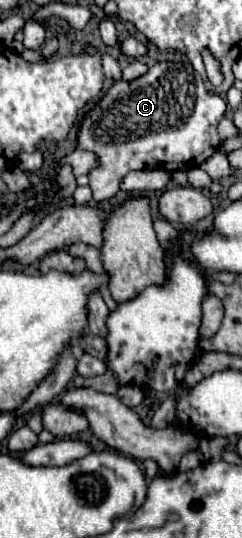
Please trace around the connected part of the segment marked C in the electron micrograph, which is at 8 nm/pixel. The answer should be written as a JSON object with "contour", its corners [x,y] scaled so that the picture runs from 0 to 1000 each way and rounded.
{"contour":[[[649,113],[599,139],[517,151],[483,147],[450,169],[351,210],[318,243],[318,277],[351,277],[401,288],[401,310],[368,318],[368,348],[401,377],[459,370],[492,355],[500,333],[550,314],[682,314],[764,318],[822,310],[864,288],[880,288],[913,266],[897,232],[930,214],[930,188],[847,165],[822,136],[798,136],[773,113]]]}

